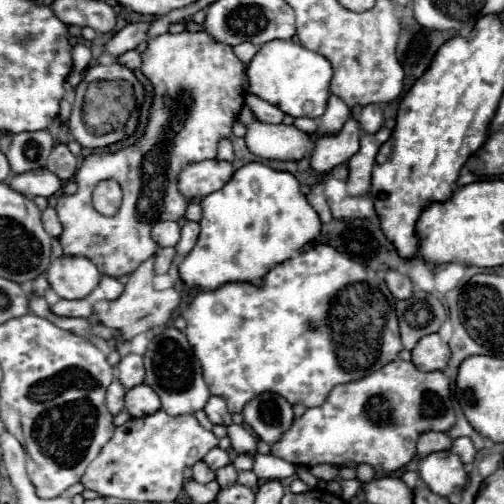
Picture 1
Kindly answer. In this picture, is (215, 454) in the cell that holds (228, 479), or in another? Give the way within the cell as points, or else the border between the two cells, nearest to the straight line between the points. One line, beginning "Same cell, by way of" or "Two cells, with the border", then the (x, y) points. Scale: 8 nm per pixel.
Two cells, with the border (215, 473), (218, 470), (220, 470), (220, 468), (224, 468), (224, 466), (228, 466), (228, 464), (232, 463)

